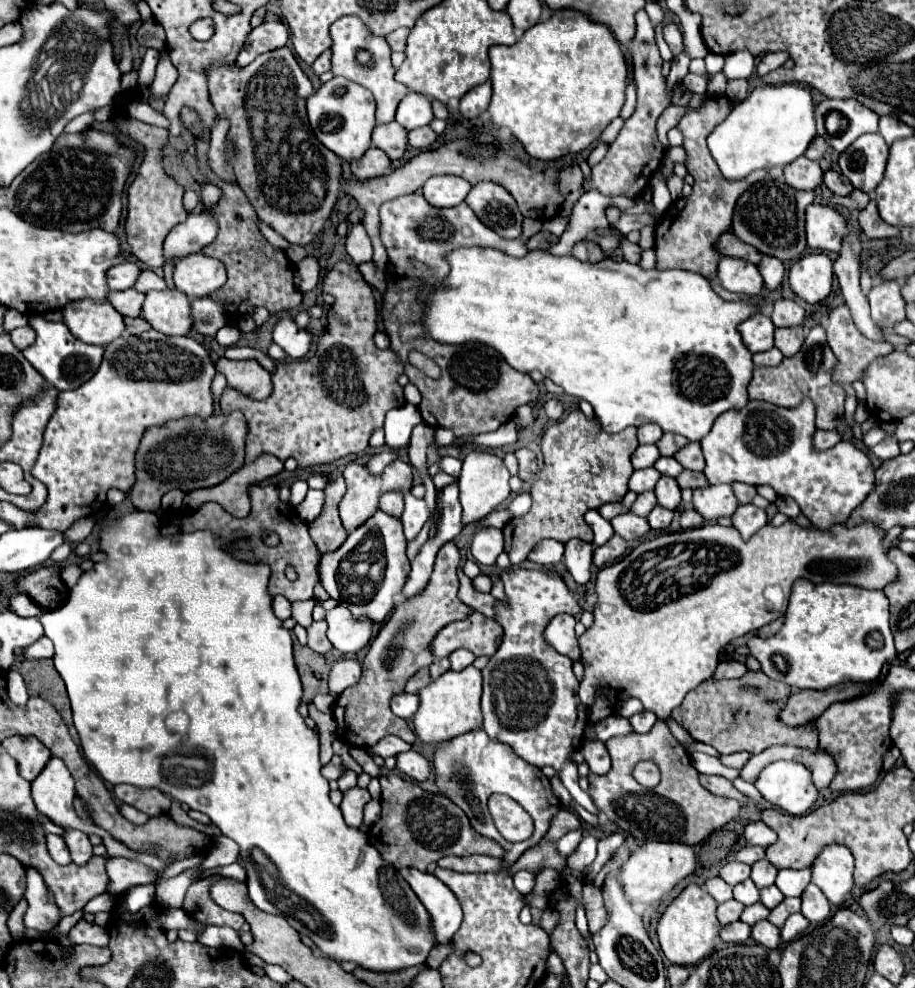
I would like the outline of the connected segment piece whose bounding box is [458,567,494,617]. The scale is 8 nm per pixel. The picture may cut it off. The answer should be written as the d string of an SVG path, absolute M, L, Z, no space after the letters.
M458 567L458 579L460 579L460 591L458 591L460 601L464 601L468 607L480 613L486 613L488 617L494 617L494 597L490 593L476 591L472 581L464 575L462 567Z

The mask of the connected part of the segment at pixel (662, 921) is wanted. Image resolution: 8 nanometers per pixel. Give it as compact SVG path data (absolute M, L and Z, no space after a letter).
M690 883L662 913L656 925L658 943L666 955L666 959L674 965L694 967L702 959L706 959L716 945L716 937L720 933L720 923L716 919L716 907L718 903L714 897L710 897L700 885Z

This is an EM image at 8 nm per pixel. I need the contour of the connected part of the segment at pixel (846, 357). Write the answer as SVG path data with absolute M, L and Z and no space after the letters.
M840 305L840 307L836 307L836 309L830 311L828 323L826 323L826 333L828 333L828 345L830 345L832 353L836 355L836 367L834 367L834 371L832 371L832 379L834 379L834 383L842 385L842 389L846 391L846 415L844 415L844 421L846 421L848 427L852 427L852 423L854 423L854 411L856 411L856 405L858 405L856 393L854 393L854 389L852 389L852 383L862 377L864 369L866 369L876 357L890 353L894 347L890 347L890 343L874 343L874 341L866 339L866 337L856 329L856 325L854 325L854 321L852 321L850 311L848 311L846 305Z

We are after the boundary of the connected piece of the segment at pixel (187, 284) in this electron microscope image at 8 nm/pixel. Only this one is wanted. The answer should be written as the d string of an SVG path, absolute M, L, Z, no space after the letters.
M202 253L186 255L174 267L174 283L190 299L208 297L226 283L226 267L222 261Z

